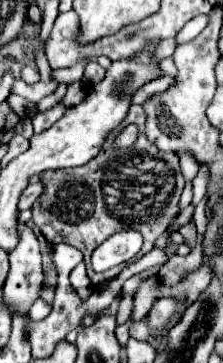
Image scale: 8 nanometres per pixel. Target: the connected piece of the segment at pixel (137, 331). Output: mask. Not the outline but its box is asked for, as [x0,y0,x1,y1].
[130,319,154,344]

